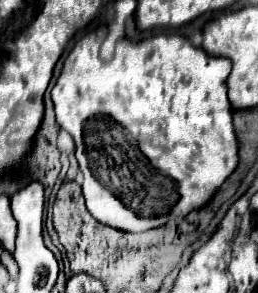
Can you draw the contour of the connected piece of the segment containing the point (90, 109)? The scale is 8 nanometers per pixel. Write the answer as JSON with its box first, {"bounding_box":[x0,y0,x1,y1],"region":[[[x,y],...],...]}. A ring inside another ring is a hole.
{"bounding_box":[51,27,239,233],"region":[[[99,27],[97,31],[87,33],[83,39],[79,39],[79,43],[75,43],[75,47],[71,49],[71,53],[67,55],[67,59],[63,63],[63,71],[57,79],[57,85],[51,91],[51,97],[53,97],[53,103],[55,103],[55,113],[57,113],[59,127],[65,129],[75,141],[75,157],[77,157],[79,169],[85,177],[83,197],[85,197],[87,211],[99,223],[103,223],[107,227],[113,227],[121,233],[143,233],[143,231],[149,231],[149,229],[163,227],[169,221],[183,219],[191,211],[199,211],[201,207],[211,203],[215,193],[223,187],[223,183],[237,169],[237,165],[239,165],[239,141],[237,141],[237,135],[235,135],[235,129],[233,129],[231,103],[227,99],[227,77],[231,73],[231,63],[229,63],[229,59],[207,55],[203,49],[193,47],[187,37],[176,33],[152,36],[150,40],[147,38],[139,41],[139,43],[119,39],[117,51],[115,51],[113,59],[109,60],[109,57],[104,58],[107,55],[103,55],[100,51],[105,35],[107,35],[107,27]]]}

